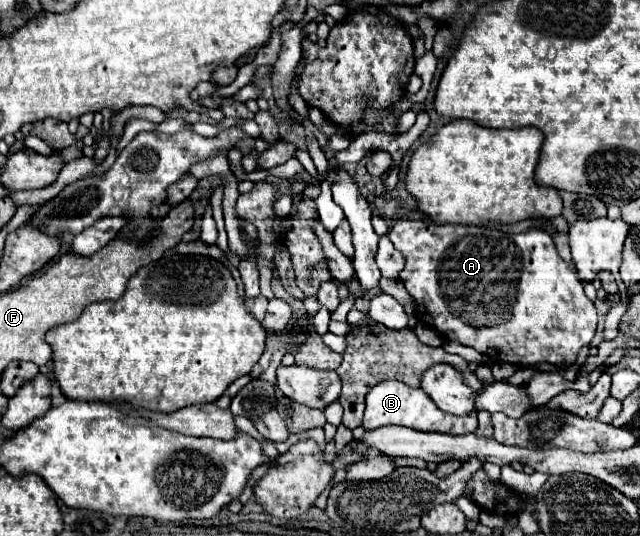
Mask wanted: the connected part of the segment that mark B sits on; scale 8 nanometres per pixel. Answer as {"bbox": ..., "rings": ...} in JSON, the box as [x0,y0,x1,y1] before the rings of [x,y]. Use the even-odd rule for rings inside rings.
{"bbox":[363,381,477,435],"rings":[[[383,381],[367,393],[367,409],[363,417],[363,427],[377,429],[385,425],[403,425],[417,431],[437,431],[437,433],[449,433],[449,435],[467,435],[477,429],[477,411],[471,411],[463,417],[451,415],[451,413],[441,411],[431,401],[431,397],[423,393],[423,389],[409,387],[401,381]]]}

